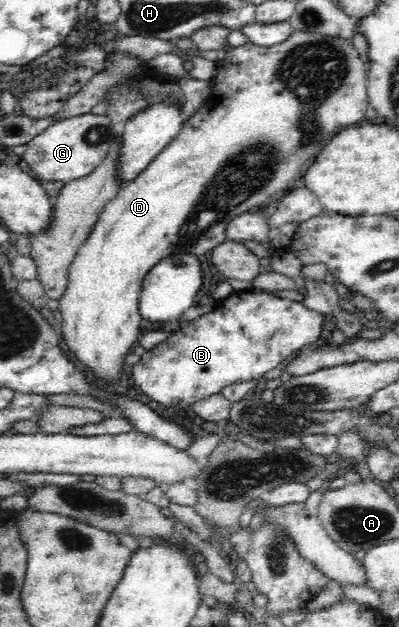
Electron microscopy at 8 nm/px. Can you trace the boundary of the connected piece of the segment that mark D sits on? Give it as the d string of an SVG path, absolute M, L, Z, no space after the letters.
M293 29L293 34L284 43L274 46L265 47L247 41L238 47L231 47L228 44L223 49L226 50L226 57L218 59L216 62L218 70L216 76L209 80L211 91L210 96L206 98L206 102L185 120L182 130L170 142L170 145L166 146L165 151L160 152L154 162L133 183L126 184L125 187L122 186L114 199L106 204L98 221L95 222L94 228L91 228L86 240L79 245L78 252L69 266L67 290L58 300L60 312L57 315L61 322L64 322L64 326L61 328L62 334L64 334L64 342L72 350L74 358L90 370L92 380L98 378L106 386L114 384L114 380L120 378L120 368L122 368L124 356L130 354L130 348L138 340L140 322L143 319L139 311L139 298L143 281L151 270L151 266L156 261L162 260L163 257L172 256L172 254L179 251L189 251L202 256L227 240L226 225L232 223L236 216L250 213L250 210L256 206L264 206L272 198L272 194L288 191L289 186L294 182L294 178L302 172L304 164L314 160L314 156L322 150L326 140L330 140L330 136L340 132L344 126L358 124L364 118L364 112L370 105L367 93L366 63L362 61L360 52L353 47L351 40L342 40L338 37L332 38L332 36L320 33Z

